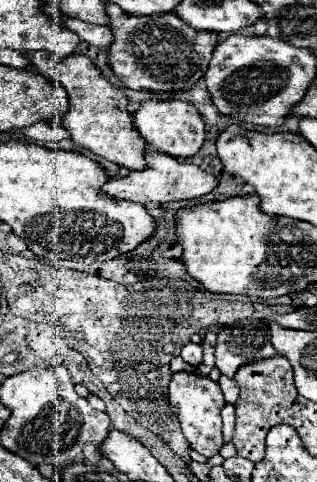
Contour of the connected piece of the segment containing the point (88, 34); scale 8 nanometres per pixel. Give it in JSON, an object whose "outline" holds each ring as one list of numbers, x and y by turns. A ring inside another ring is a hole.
{"outline":[[65,17,65,25,69,31,77,33,83,41,87,41,93,47,107,49,113,43,113,33,111,33,111,27,107,25,93,25,81,19,73,19,73,17]]}

